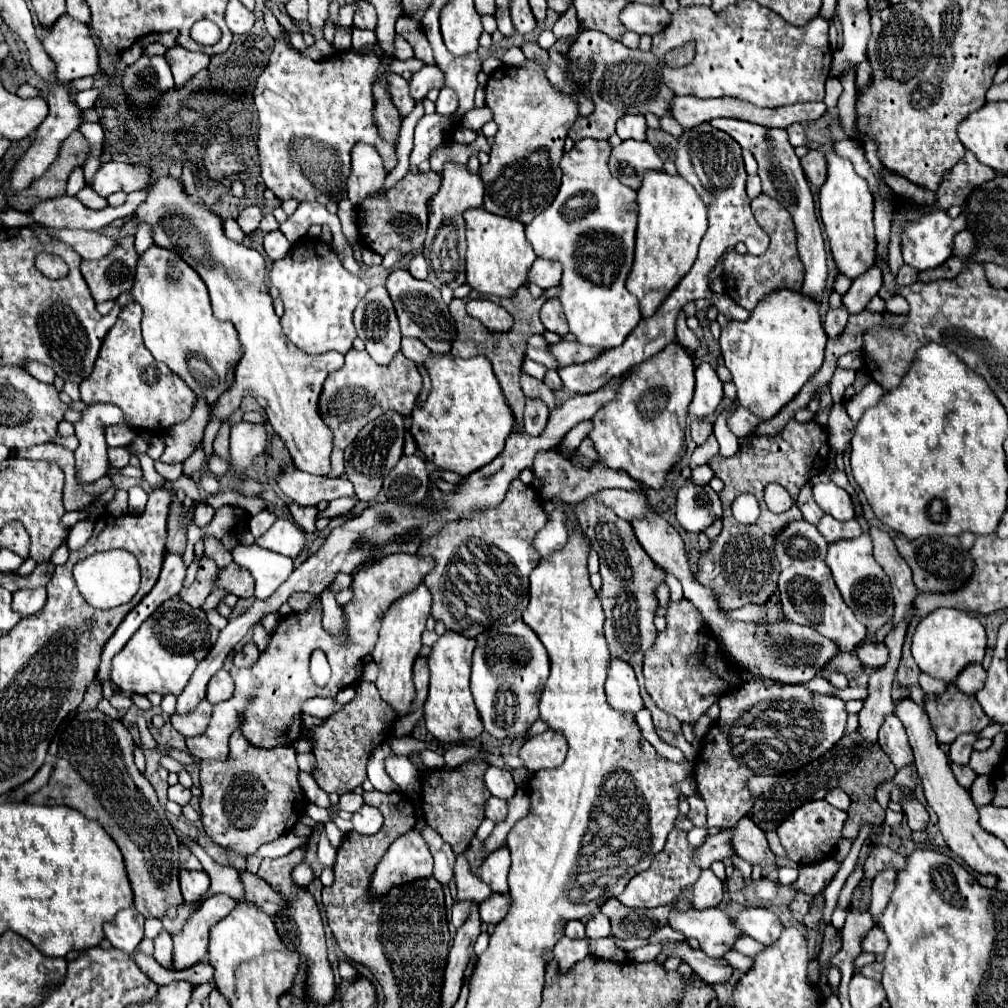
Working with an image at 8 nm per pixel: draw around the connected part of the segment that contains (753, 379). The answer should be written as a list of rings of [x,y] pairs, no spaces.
[[[788,289],[764,295],[746,321],[730,321],[720,335],[722,357],[738,387],[740,405],[760,419],[774,417],[822,367],[826,341],[818,303]]]

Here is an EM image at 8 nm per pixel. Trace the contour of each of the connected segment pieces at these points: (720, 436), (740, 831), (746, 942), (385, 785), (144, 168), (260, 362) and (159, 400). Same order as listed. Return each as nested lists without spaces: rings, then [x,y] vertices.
[[[733,402],[714,421],[714,435],[716,435],[718,443],[720,443],[720,455],[724,455],[724,457],[734,455],[738,451],[738,447],[740,447],[738,445],[738,437],[728,429],[728,417],[730,417],[730,413],[736,410],[738,406],[737,402]]]
[[[750,817],[740,819],[736,827],[732,827],[732,831],[734,831],[732,843],[738,857],[748,861],[750,865],[776,867],[776,855],[770,851],[764,831],[760,831],[760,827],[756,827]]]
[[[744,935],[744,937],[740,937],[736,943],[734,943],[734,949],[736,951],[740,951],[740,953],[744,953],[744,955],[758,955],[760,951],[764,951],[764,945],[762,943],[756,943],[754,939],[748,939],[748,935]]]
[[[382,743],[372,757],[368,759],[368,781],[372,783],[372,787],[380,793],[388,793],[388,791],[400,791],[400,787],[388,777],[388,773],[384,771],[384,759],[392,755],[392,749],[388,743]]]
[[[110,161],[100,165],[92,189],[100,197],[108,197],[118,191],[132,193],[132,191],[146,189],[150,183],[150,175],[152,175],[150,165],[140,165],[140,163],[130,165],[130,163]]]
[[[160,177],[154,185],[150,185],[148,199],[138,207],[136,217],[136,221],[124,223],[118,237],[134,235],[138,223],[150,223],[154,227],[154,243],[176,251],[200,273],[210,291],[216,319],[234,323],[240,335],[244,355],[236,365],[234,385],[220,397],[216,407],[210,409],[210,419],[228,419],[240,407],[242,397],[250,395],[264,407],[268,423],[288,447],[296,469],[326,477],[330,471],[332,431],[320,419],[318,401],[324,379],[342,367],[344,355],[336,351],[308,355],[282,333],[280,317],[274,313],[266,285],[266,259],[256,249],[226,239],[222,219],[210,207],[200,205],[194,197],[186,195],[180,181]]]
[[[128,303],[122,309],[112,331],[108,331],[104,337],[104,347],[100,347],[92,375],[80,383],[82,401],[118,405],[126,415],[126,423],[134,429],[168,429],[192,415],[196,395],[180,377],[164,367],[164,363],[158,363],[144,347],[140,319],[142,307],[138,303]]]

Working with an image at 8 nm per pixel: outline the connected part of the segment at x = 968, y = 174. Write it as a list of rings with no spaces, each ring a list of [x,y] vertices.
[[[966,151],[964,159],[944,175],[944,181],[940,189],[936,191],[938,207],[952,207],[952,205],[964,205],[968,201],[968,195],[980,187],[986,181],[992,181],[996,177],[996,171],[992,167],[980,165],[980,161],[974,157],[974,153]]]

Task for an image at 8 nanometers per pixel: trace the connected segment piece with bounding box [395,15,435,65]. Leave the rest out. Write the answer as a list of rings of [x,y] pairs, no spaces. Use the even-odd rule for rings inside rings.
[[[399,17],[395,24],[395,31],[398,35],[402,35],[404,39],[408,41],[414,50],[415,57],[423,61],[427,65],[432,65],[435,63],[433,52],[430,47],[424,31],[420,29],[420,25],[412,25],[416,21],[406,21],[408,17]]]

